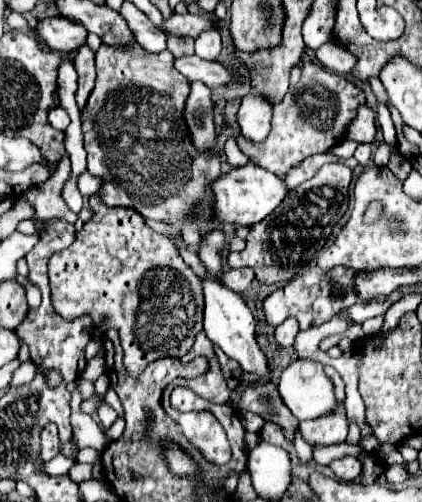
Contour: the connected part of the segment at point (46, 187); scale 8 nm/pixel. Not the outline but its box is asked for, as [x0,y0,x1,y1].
[26,154,78,224]

